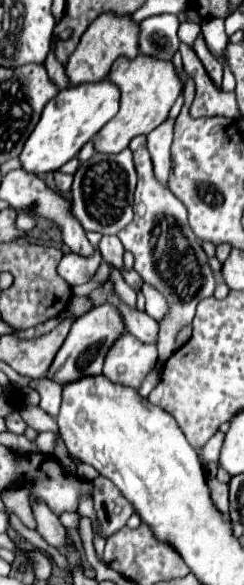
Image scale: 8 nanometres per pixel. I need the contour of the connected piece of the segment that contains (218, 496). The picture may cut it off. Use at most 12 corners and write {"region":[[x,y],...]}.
{"region":[[210,479],[214,503],[228,515],[228,485]]}

